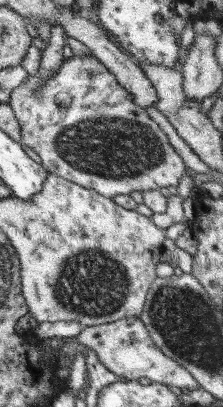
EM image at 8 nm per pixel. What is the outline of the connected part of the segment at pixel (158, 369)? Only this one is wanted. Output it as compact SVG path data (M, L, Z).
M126 317L108 324L85 326L74 338L90 349L99 360L100 369L110 371L128 381L148 378L151 383L176 386L183 391L199 388L199 384L174 359L167 358L147 336L144 323L138 317Z

